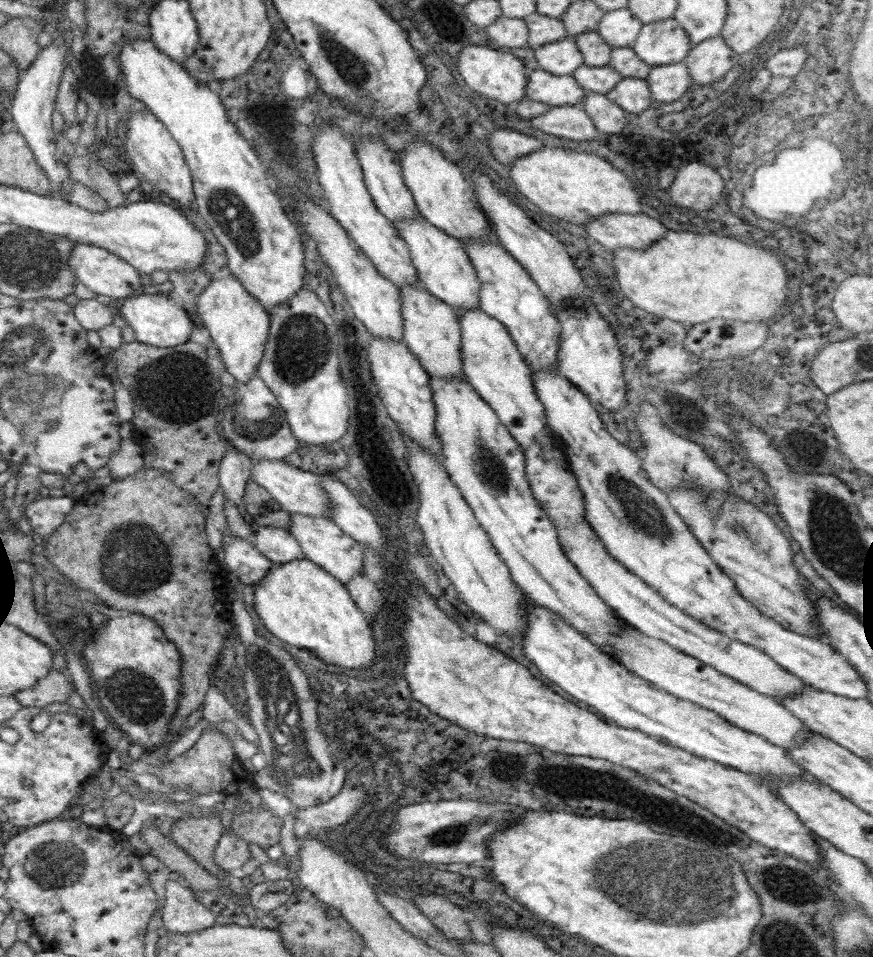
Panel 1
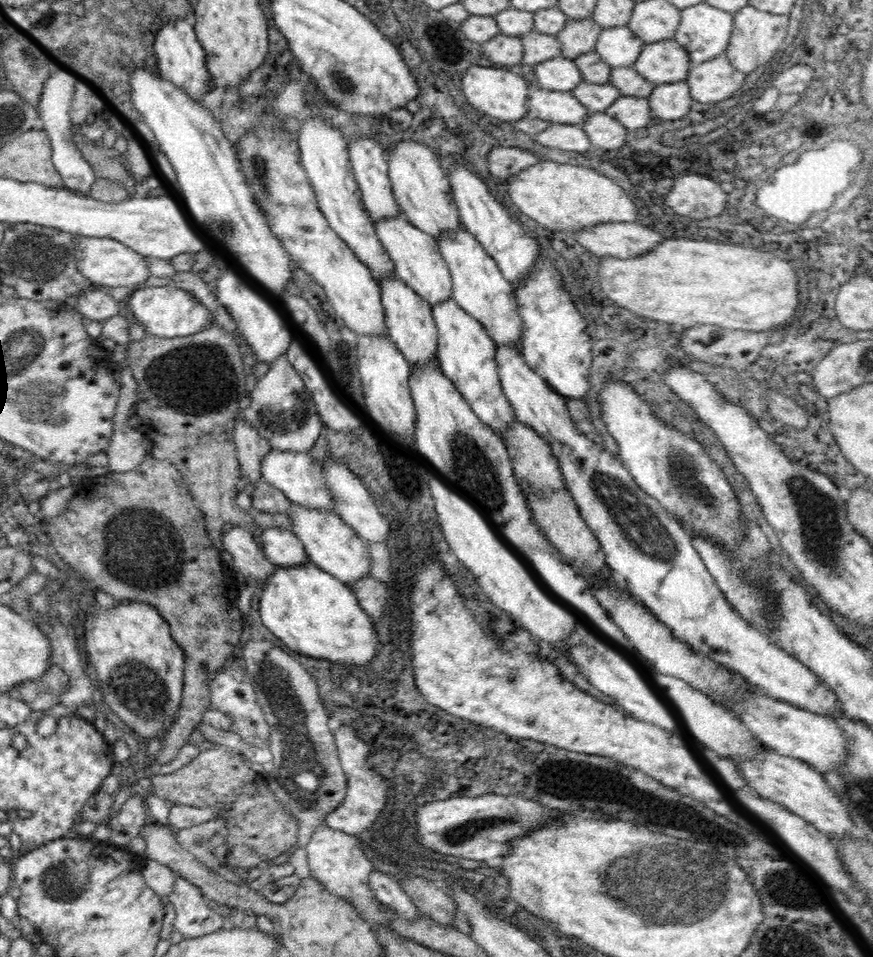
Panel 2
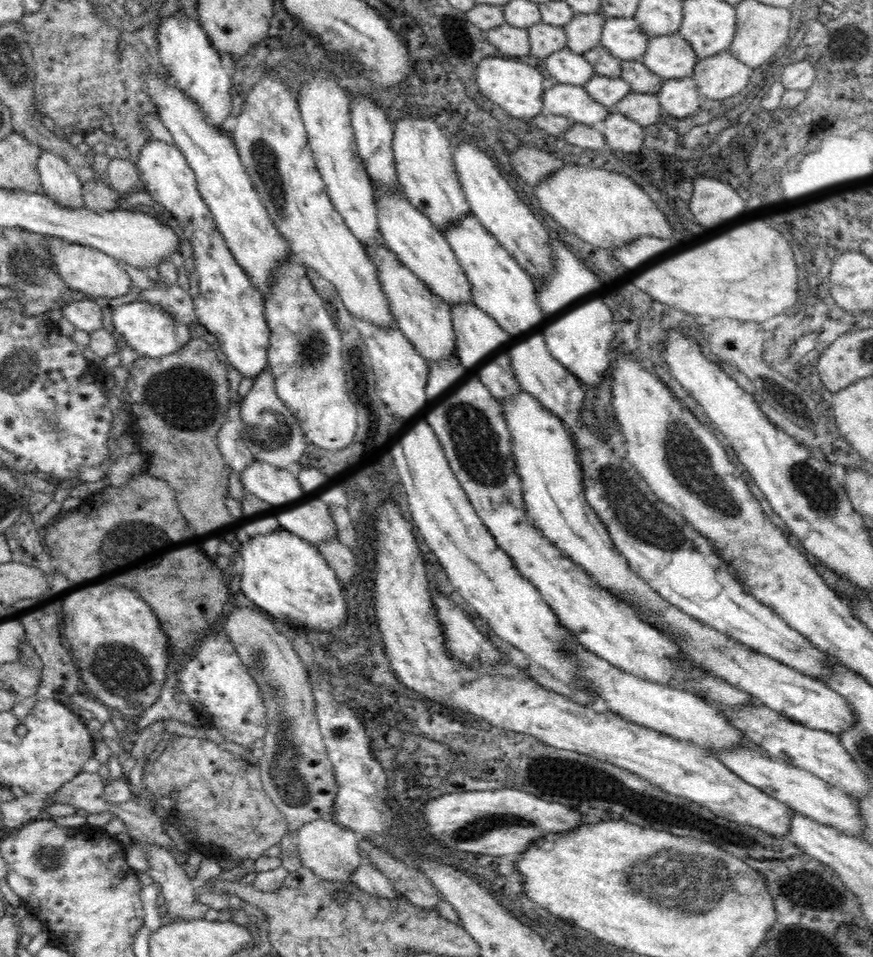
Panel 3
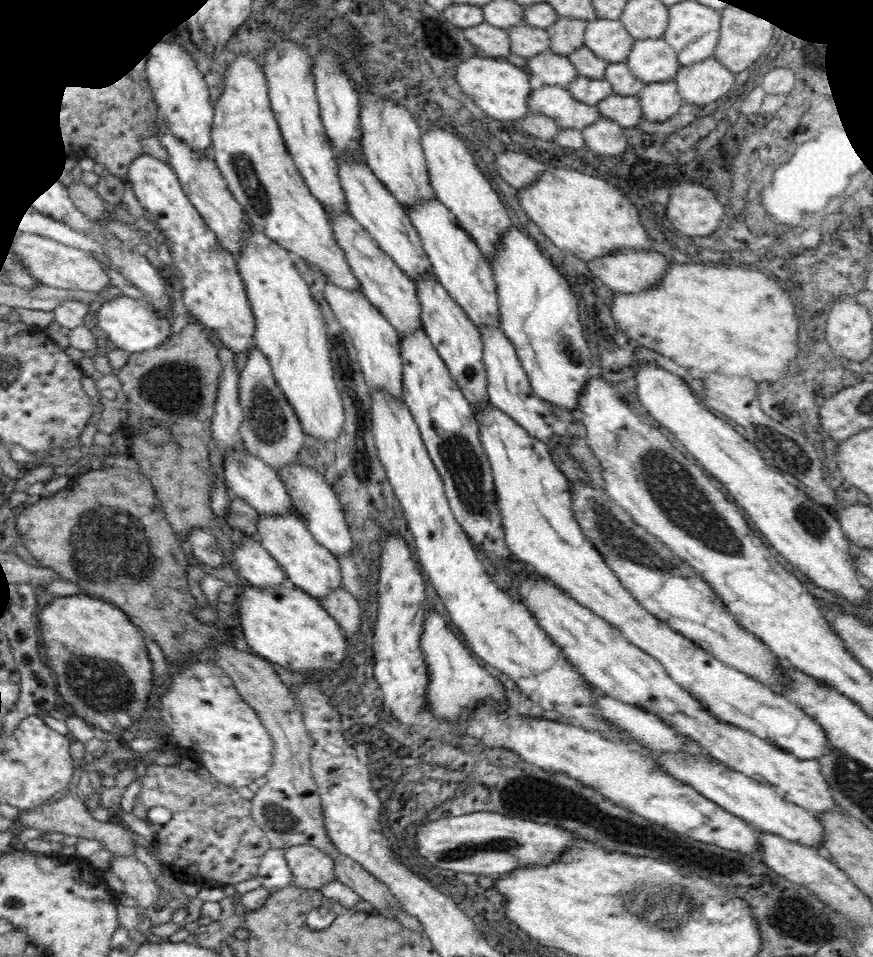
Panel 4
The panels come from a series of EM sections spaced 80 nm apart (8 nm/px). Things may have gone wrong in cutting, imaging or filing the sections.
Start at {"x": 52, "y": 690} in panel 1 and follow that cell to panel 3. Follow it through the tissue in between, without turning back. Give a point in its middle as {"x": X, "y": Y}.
{"x": 23, "y": 677}

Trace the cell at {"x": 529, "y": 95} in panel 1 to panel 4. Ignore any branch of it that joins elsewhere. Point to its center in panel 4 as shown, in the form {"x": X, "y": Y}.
{"x": 557, "y": 103}

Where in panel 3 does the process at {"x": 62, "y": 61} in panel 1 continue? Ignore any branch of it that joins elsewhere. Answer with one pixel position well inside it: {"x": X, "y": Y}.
{"x": 60, "y": 183}

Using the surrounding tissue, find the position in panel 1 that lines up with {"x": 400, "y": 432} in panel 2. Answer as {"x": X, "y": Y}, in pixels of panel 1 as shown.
{"x": 410, "y": 417}

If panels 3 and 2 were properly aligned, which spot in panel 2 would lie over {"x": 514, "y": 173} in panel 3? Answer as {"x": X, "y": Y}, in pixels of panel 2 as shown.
{"x": 496, "y": 174}

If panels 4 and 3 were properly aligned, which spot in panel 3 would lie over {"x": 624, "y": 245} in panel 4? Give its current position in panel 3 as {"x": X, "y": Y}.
{"x": 656, "y": 239}

